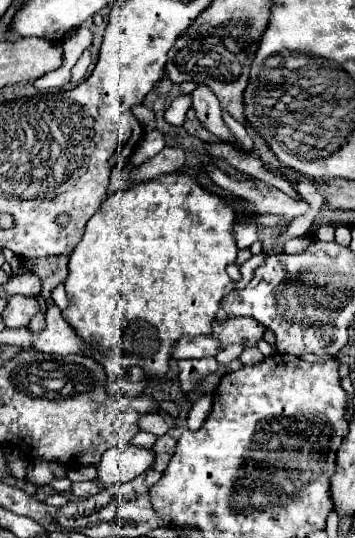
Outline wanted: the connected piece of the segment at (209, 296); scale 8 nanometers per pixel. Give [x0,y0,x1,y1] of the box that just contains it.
[62,171,238,395]

